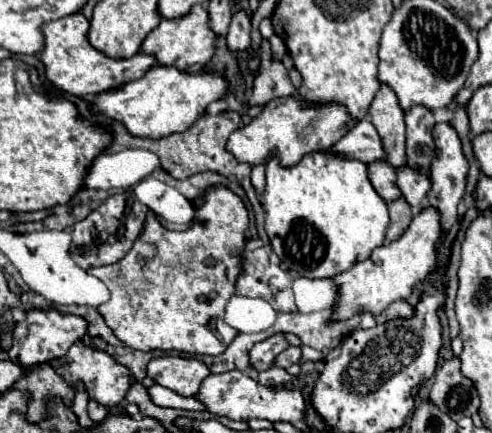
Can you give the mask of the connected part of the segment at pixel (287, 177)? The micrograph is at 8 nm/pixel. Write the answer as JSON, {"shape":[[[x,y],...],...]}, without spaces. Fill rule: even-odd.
{"shape":[[[329,153],[305,155],[295,167],[289,169],[281,167],[273,157],[267,163],[267,187],[261,205],[265,209],[265,233],[271,241],[273,253],[283,257],[281,263],[289,271],[297,271],[299,277],[307,279],[335,277],[337,273],[351,269],[355,263],[369,259],[371,251],[383,245],[389,225],[387,203],[375,193],[367,177],[367,165]]]}

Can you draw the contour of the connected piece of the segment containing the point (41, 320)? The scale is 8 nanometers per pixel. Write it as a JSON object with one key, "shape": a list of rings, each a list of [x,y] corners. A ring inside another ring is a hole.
{"shape":[[[33,309],[27,313],[27,319],[23,323],[17,323],[13,331],[13,347],[9,349],[9,359],[21,367],[31,367],[63,357],[67,349],[83,337],[85,329],[87,329],[87,321],[83,317],[61,315],[57,309],[49,309],[49,311]]]}

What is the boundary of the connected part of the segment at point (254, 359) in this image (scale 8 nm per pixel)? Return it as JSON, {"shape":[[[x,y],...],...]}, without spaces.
{"shape":[[[277,333],[277,335],[271,335],[269,339],[253,345],[253,349],[249,351],[249,361],[251,361],[251,367],[255,367],[257,371],[265,371],[269,367],[273,367],[273,359],[285,351],[289,347],[287,339]]]}

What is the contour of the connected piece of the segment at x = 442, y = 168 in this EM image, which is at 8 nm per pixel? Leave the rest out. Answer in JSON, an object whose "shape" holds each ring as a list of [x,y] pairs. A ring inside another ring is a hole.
{"shape":[[[437,123],[433,129],[433,139],[437,145],[437,155],[431,163],[431,191],[427,195],[429,205],[437,207],[441,213],[441,225],[445,231],[451,229],[451,225],[457,221],[457,203],[461,201],[465,193],[465,177],[467,177],[467,159],[461,151],[461,141],[455,133],[455,129],[449,123]]]}

